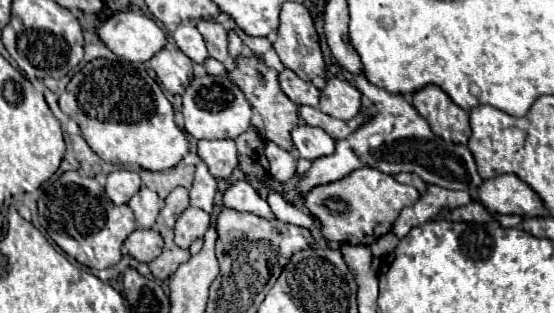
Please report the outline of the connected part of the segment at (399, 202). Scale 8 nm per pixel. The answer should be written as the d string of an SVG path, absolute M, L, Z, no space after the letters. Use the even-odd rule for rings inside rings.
M359 168L349 176L313 188L305 196L305 206L321 224L321 234L329 242L339 244L373 244L379 236L387 234L399 216L401 208L413 206L419 200L419 192L413 186L399 184L391 174L383 174L375 168Z

